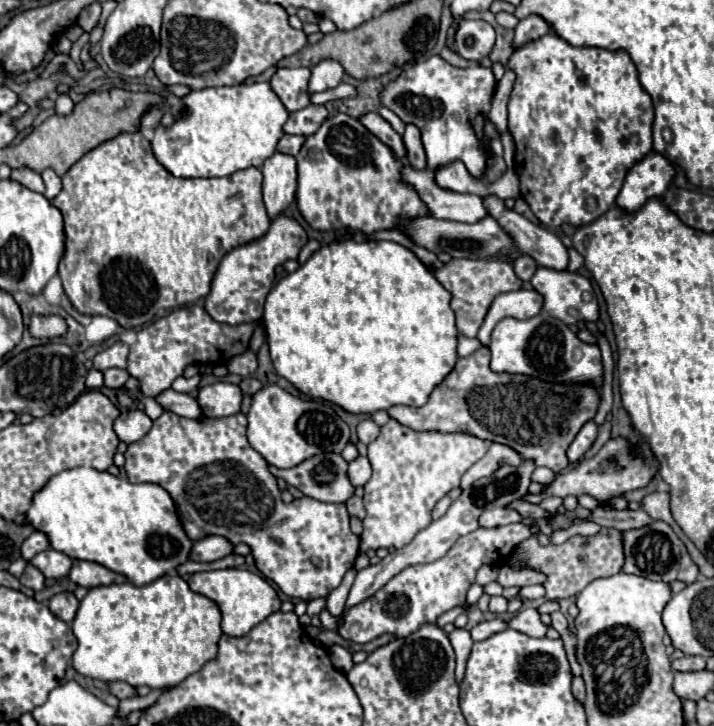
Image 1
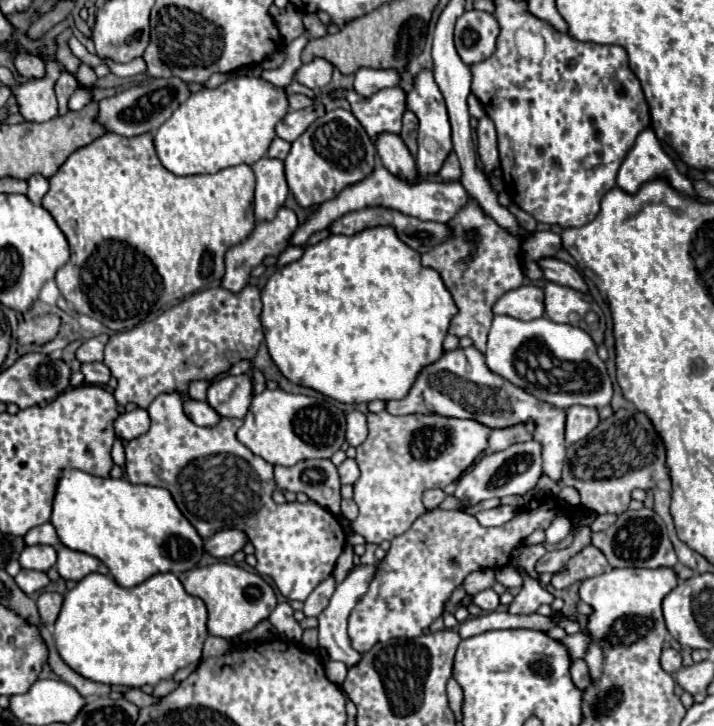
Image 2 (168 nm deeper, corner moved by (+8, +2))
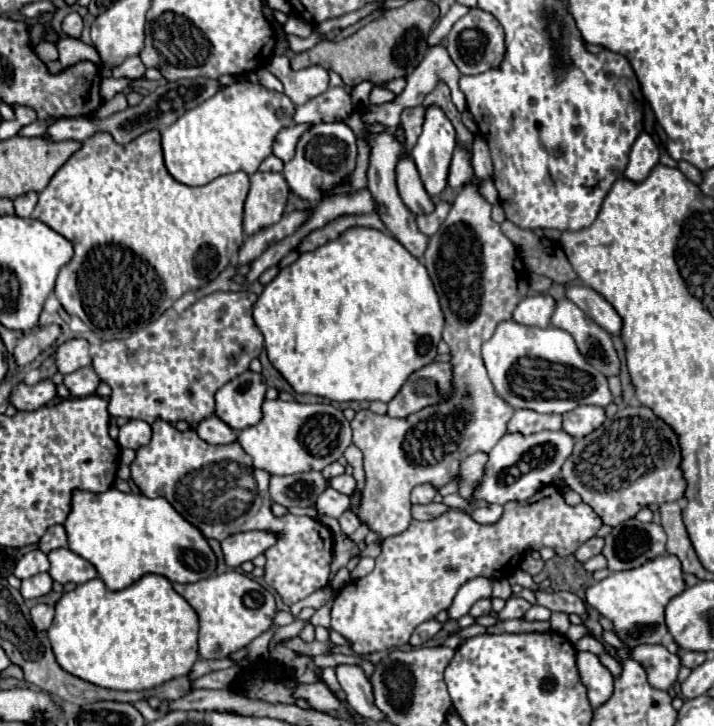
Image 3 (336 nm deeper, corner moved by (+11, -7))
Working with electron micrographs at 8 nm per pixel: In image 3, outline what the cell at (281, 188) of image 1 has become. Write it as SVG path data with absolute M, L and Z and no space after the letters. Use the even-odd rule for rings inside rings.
M255 172L251 176L251 190L245 200L243 230L255 234L265 226L273 226L283 210L289 196L289 186L283 174L277 172Z

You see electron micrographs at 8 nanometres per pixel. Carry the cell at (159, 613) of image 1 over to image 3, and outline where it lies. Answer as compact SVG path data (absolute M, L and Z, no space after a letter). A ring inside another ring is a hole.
M145 574L131 586L117 592L109 590L101 578L93 578L71 592L65 592L55 604L55 620L47 634L57 662L69 674L89 680L101 688L145 690L191 672L199 656L197 630L199 620L195 610L173 590L171 582L159 574Z

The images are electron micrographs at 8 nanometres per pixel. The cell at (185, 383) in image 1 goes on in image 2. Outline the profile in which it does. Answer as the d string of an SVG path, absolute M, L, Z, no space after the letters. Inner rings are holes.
M170 391L162 393L154 399L148 407L150 415L150 429L126 443L126 477L130 483L144 483L144 485L158 485L172 493L178 509L182 515L194 525L202 539L212 537L216 531L222 529L240 529L248 535L254 545L254 555L258 559L256 571L260 575L268 575L274 579L276 587L286 599L304 601L324 579L328 579L334 571L336 559L346 547L346 533L340 521L326 509L322 509L316 501L306 503L286 503L276 505L272 501L274 485L268 487L268 473L272 473L272 465L264 459L252 455L248 447L244 447L236 439L236 431L242 427L242 419L222 417L214 427L198 427L194 425L182 411L182 393Z

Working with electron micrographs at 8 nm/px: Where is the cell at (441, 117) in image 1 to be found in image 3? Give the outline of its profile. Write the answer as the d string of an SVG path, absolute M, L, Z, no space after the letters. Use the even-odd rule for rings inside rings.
M429 106L423 132L411 150L411 158L417 164L427 194L433 198L447 186L447 174L455 144L455 128L451 120L443 114L441 108Z

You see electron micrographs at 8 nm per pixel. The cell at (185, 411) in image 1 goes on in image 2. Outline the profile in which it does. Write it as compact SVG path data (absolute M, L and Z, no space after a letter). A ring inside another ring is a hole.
M186 399L184 401L184 413L186 417L190 417L196 425L202 427L212 427L220 421L220 415L206 403L206 401L194 401L194 399Z

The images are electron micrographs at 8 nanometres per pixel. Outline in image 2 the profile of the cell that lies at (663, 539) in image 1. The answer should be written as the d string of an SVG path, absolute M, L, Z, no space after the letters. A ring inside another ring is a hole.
M646 507L638 511L620 513L616 523L610 525L606 531L592 533L592 545L596 545L606 555L612 567L644 567L644 569L670 567L674 569L678 563L674 547L668 539L664 521L652 509L646 509Z

